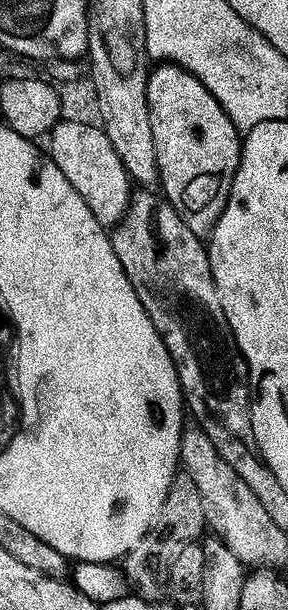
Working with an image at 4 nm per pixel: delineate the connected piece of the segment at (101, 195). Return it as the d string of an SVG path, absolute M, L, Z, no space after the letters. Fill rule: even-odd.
M61 119L46 137L47 151L52 160L66 174L66 182L78 190L78 194L90 206L94 218L101 222L119 222L130 208L130 181L118 150L110 142L103 128L84 126L81 123Z

